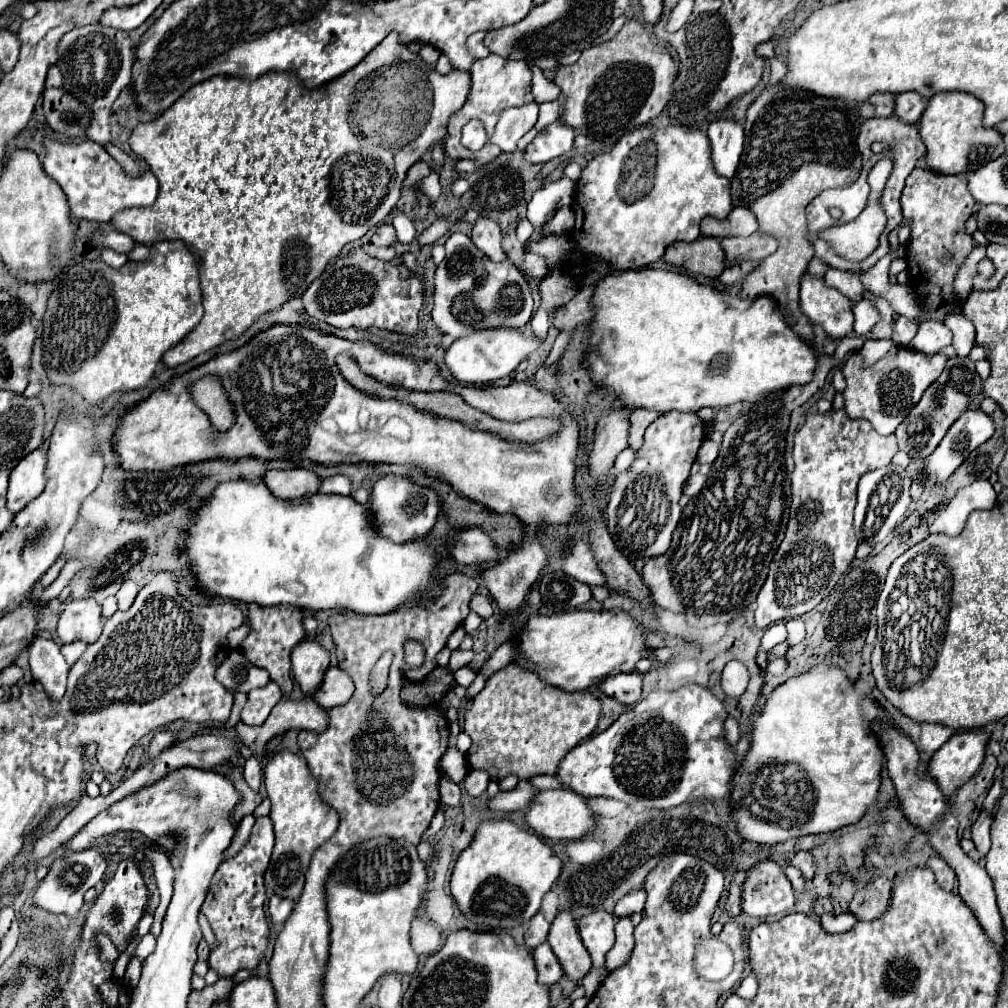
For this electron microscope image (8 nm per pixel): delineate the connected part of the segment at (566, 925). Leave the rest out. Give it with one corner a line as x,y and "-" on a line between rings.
562,910
554,918
548,934
548,944
552,946
556,958
562,962
562,968
570,980
580,982
580,978
586,976
592,968
590,954
586,954
570,910

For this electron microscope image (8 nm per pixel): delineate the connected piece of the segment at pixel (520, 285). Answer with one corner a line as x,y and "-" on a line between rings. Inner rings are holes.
454,232
444,246
446,258
436,268
432,308
432,318
440,332
462,338
486,326
522,328
532,318
532,292
522,272
512,262
490,262
462,232

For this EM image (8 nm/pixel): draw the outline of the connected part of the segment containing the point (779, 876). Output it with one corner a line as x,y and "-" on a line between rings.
760,860
746,876
742,912
754,918
778,916
794,906
794,890
784,870
772,860

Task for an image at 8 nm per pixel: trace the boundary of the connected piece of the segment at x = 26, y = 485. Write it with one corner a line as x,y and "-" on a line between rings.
34,450
10,474
10,488
8,488
8,510
18,514
32,498
36,498
46,486
46,452

